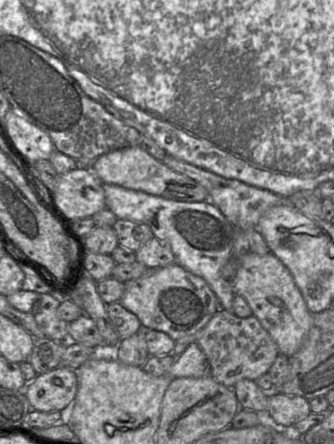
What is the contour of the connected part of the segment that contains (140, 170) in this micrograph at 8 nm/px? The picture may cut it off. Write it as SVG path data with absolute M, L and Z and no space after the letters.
M140 146L126 147L103 154L94 161L91 170L103 184L114 184L177 201L208 200L208 192L205 187L167 167Z

